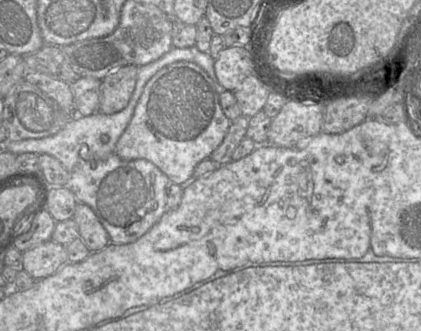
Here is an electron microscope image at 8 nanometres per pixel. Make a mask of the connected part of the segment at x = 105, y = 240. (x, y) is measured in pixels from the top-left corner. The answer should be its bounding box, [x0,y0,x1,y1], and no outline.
[72,201,110,252]

